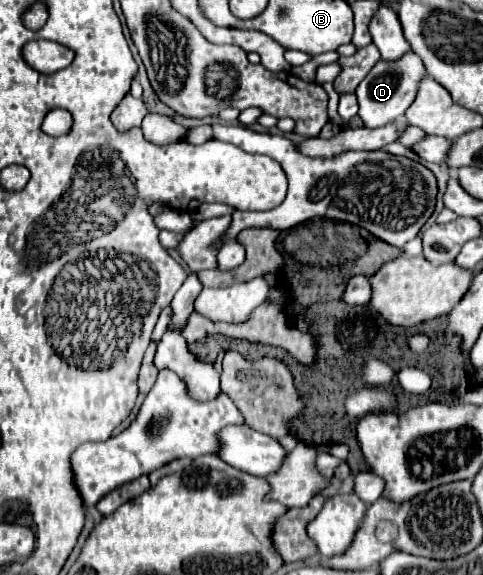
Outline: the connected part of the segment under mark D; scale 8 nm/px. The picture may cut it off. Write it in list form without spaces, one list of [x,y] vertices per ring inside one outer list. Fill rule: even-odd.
[[[408,50],[408,54],[404,54],[404,58],[398,58],[396,62],[380,60],[356,88],[356,96],[360,102],[358,114],[364,120],[366,128],[378,128],[388,122],[400,120],[408,106],[414,102],[418,84],[424,76],[426,76],[424,62],[420,62],[418,54],[414,54],[412,50]]]

